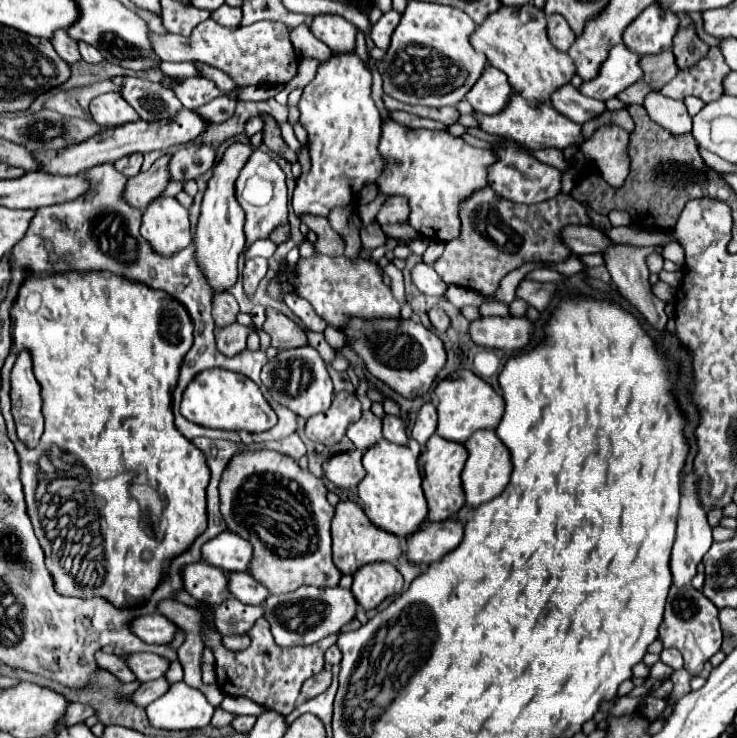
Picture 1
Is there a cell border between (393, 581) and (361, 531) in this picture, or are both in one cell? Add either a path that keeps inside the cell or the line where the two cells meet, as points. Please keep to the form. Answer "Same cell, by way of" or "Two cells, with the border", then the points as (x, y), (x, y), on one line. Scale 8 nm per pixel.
Two cells, with the border (352, 575), (355, 574), (355, 572), (357, 572), (357, 570), (359, 570), (361, 566), (366, 566), (371, 562), (392, 562), (395, 564)

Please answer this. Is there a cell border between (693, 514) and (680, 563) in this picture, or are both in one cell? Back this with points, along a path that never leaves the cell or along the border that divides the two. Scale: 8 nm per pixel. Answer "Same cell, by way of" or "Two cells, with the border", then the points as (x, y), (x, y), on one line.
Same cell, by way of (687, 526)

